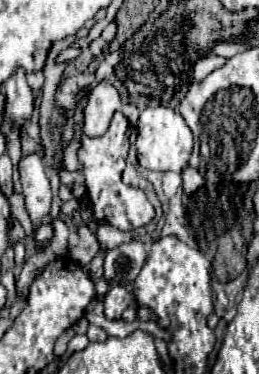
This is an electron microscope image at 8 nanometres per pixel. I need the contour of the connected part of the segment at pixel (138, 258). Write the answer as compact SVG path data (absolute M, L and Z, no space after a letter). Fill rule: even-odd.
M133 239L129 243L121 243L119 247L107 251L103 263L103 279L115 287L133 285L135 277L147 263L147 249L141 241Z

